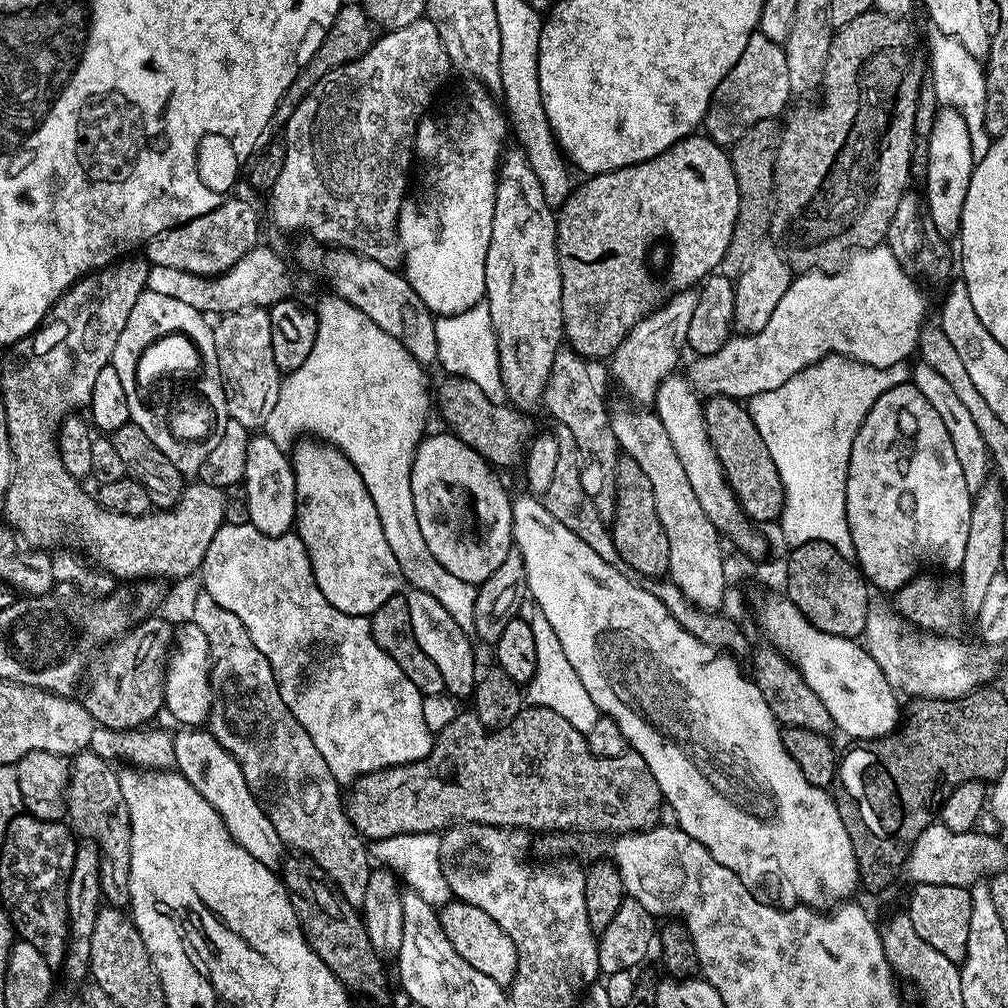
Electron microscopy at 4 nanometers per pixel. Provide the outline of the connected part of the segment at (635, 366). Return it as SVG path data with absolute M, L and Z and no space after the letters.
M681 289L663 307L654 308L648 315L640 319L634 329L612 352L609 359L612 376L621 390L632 398L635 405L648 406L653 403L657 388L667 376L677 368L682 350L685 351L691 315L697 306L697 291L695 289Z

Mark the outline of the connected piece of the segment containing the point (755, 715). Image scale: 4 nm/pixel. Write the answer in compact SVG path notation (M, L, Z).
M531 494L515 497L512 500L512 538L515 551L520 553L522 562L526 566L526 582L528 583L528 596L537 604L539 615L554 626L554 634L558 634L558 642L562 642L562 651L574 666L574 674L578 674L578 682L586 686L594 706L601 714L614 718L626 738L628 748L633 752L642 754L646 758L646 766L650 766L650 774L658 778L658 786L661 788L663 803L676 815L675 823L690 838L702 842L706 850L726 870L734 870L734 874L745 878L752 875L768 876L771 872L777 872L788 883L788 888L797 896L801 905L817 910L828 910L841 902L847 901L852 891L860 884L860 868L856 848L852 845L852 836L836 809L836 804L827 796L825 789L818 785L812 785L806 780L806 776L799 768L798 762L790 756L783 744L781 725L777 723L775 714L770 710L762 692L756 685L755 680L744 677L744 672L739 668L737 661L727 651L711 648L704 642L700 642L694 634L683 629L678 622L668 613L668 608L652 592L651 587L643 586L635 579L627 580L625 573L614 565L608 565L590 547L582 542L578 535L574 534L569 527L562 526L554 515L550 514L544 505L543 499Z

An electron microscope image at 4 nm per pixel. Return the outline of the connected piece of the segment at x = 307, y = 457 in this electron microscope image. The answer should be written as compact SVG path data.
M316 438L301 439L291 449L290 459L296 483L294 532L306 546L318 590L322 590L326 602L342 610L342 614L371 617L382 602L390 602L390 598L401 595L406 581L398 566L398 558L394 558L394 550L390 550L390 542L386 542L382 518L378 518L374 498L370 498L370 490L366 490L362 474L358 474L350 458L341 454L333 444Z

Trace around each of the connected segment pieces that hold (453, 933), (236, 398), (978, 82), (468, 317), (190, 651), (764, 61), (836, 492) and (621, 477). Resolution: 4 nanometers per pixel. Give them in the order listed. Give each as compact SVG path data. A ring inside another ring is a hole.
M453 898L447 904L439 905L438 915L446 938L450 938L454 950L458 950L463 960L470 962L474 970L482 970L482 974L494 978L494 982L501 986L511 985L518 970L516 947L514 942L510 942L510 934L506 934L506 930L502 930L502 926L498 926L486 910L478 910L478 906L470 906L464 900Z
M268 308L242 309L241 312L221 315L215 321L212 333L229 417L242 422L246 429L263 429L266 418L270 418L270 413L274 411L274 405L278 402L278 390L282 379L278 362L274 362Z
M927 27L928 66L930 79L935 84L937 101L945 107L962 113L970 130L971 152L975 161L986 156L992 137L985 127L986 98L988 97L987 75L983 63L952 36L942 34L937 27Z
M486 302L476 304L470 310L453 316L441 316L436 320L436 337L438 338L439 367L444 367L448 374L455 374L474 382L486 398L503 401L504 383L500 377L496 331L490 322L490 306Z
M185 622L175 629L174 647L164 670L164 708L177 720L177 725L200 726L207 721L214 699L211 674L210 642L206 642L206 634L198 625Z
M757 30L749 38L742 58L728 71L718 90L714 90L704 116L703 131L715 144L734 145L746 130L750 130L750 126L754 126L754 122L779 117L779 112L783 113L789 107L788 98L792 95L785 49Z
M833 354L831 356L823 356L817 364L812 364L806 370L794 374L794 378L790 378L790 382L782 382L782 386L778 386L778 390L763 392L751 397L747 401L747 410L752 415L754 425L758 428L759 433L762 434L762 439L766 442L767 449L770 450L770 455L774 460L775 466L778 468L778 475L782 480L782 486L784 487L784 509L781 511L778 519L778 527L780 526L781 530L784 531L785 538L790 542L789 545L795 546L817 540L823 544L829 544L831 548L838 550L838 554L849 558L855 557L856 551L854 550L854 542L850 538L850 526L846 522L846 478L848 477L852 439L858 434L866 414L870 414L870 406L874 406L874 402L878 402L878 398L882 398L882 394L886 394L886 390L890 390L899 384L907 384L909 380L910 368L907 363L886 366L885 368L875 368L874 366L860 364L856 360L851 360L848 356Z
M620 458L617 462L616 482L616 513L610 529L613 544L617 547L618 554L621 555L622 560L625 561L631 571L637 572L637 574L635 573L637 577L667 577L670 566L670 545L666 538L666 532L662 528L662 523L659 522L650 480L645 471L638 466L638 462L629 458Z

